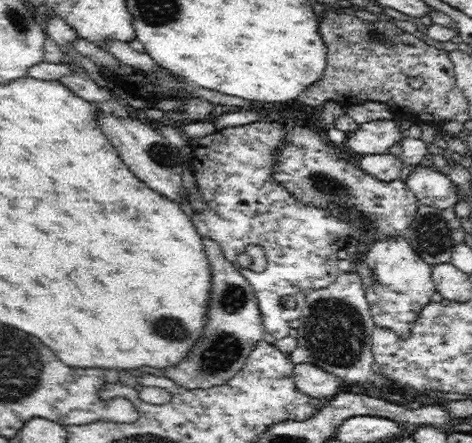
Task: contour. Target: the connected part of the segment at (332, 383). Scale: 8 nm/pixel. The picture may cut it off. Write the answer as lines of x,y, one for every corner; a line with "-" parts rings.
297,363
293,369
293,376
296,388
306,395
318,399
333,398
340,392
340,380
337,375
310,363

